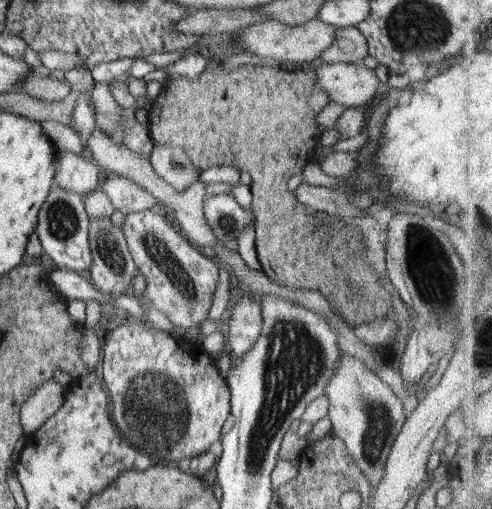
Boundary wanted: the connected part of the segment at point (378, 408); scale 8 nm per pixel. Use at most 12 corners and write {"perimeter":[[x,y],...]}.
{"perimeter":[[341,351],[325,388],[334,434],[370,486],[407,417],[363,360]]}

